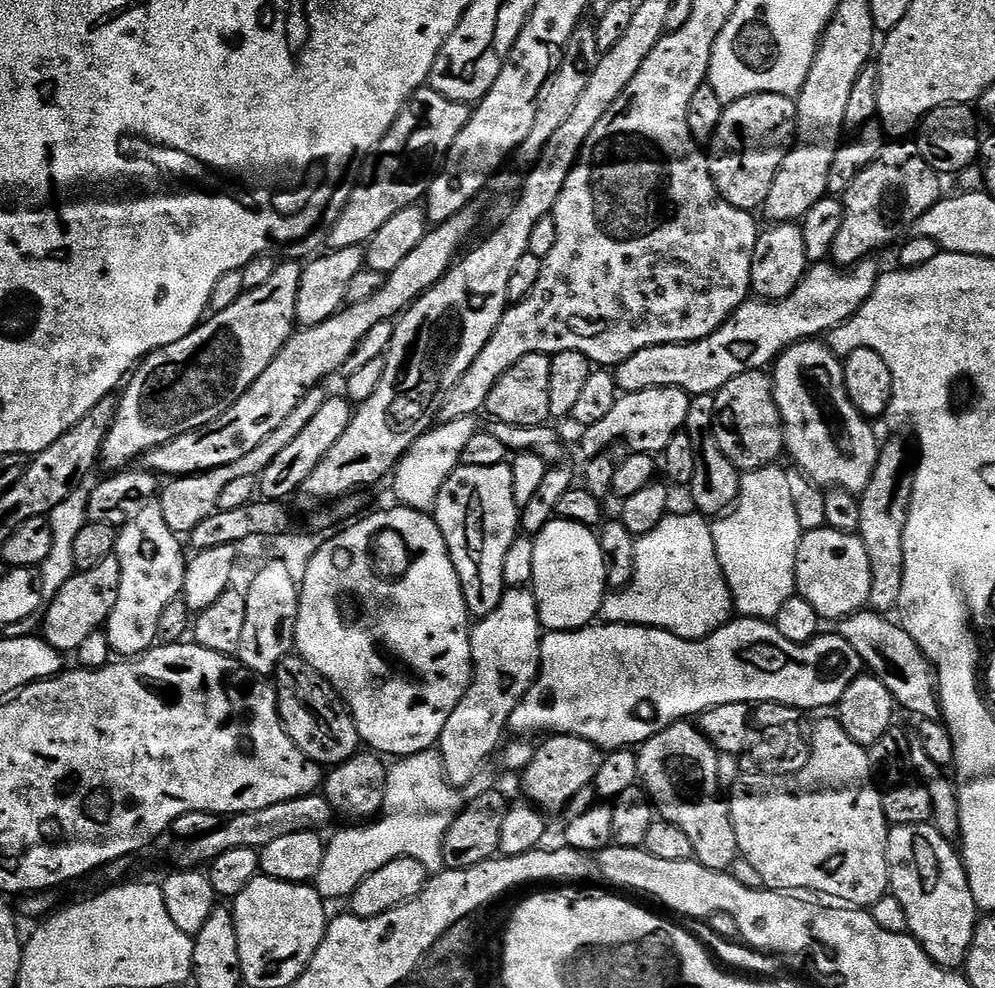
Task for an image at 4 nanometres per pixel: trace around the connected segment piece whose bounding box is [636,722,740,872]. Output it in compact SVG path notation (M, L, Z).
M677 722L666 730L654 734L646 743L639 745L636 752L638 762L639 783L652 801L659 819L678 826L678 830L690 837L692 855L702 866L710 870L726 872L740 856L738 838L734 834L734 822L727 799L720 797L722 785L718 778L720 753L708 741L699 727L692 722Z

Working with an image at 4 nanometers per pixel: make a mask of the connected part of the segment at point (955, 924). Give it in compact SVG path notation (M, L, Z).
M932 824L893 827L888 834L888 883L891 895L904 911L907 931L922 945L924 953L935 964L956 970L968 959L978 909L961 853L955 852L952 844Z

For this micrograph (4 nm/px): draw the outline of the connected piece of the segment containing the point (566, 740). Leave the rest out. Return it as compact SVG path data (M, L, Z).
M552 734L541 748L537 747L532 753L532 760L522 773L524 792L529 801L545 813L563 813L567 804L578 790L593 783L602 766L605 753L589 740L577 736L561 736Z

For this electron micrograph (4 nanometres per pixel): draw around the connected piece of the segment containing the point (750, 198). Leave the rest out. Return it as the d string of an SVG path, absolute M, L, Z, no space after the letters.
M759 92L731 101L706 148L710 174L720 196L730 206L756 210L763 205L796 135L796 102L793 97Z

